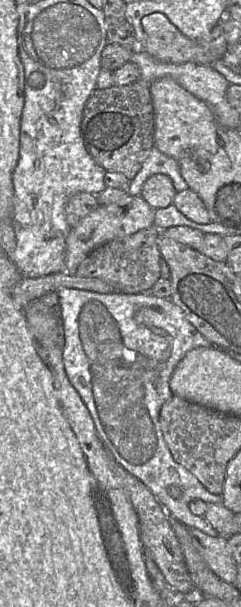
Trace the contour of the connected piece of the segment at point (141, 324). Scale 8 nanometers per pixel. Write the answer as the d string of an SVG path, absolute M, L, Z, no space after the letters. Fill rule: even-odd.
M61 288L55 293L58 297L56 314L63 336L62 360L65 373L87 407L103 445L120 466L151 491L170 516L186 527L218 536L203 516L192 514L187 505L192 499L206 504L221 503L221 495L207 491L192 473L174 460L159 422L161 407L173 396L169 381L174 369L188 351L212 346L211 343L170 299L157 298L150 293L102 294L74 288ZM170 487L178 488L180 497L172 497L169 494Z

